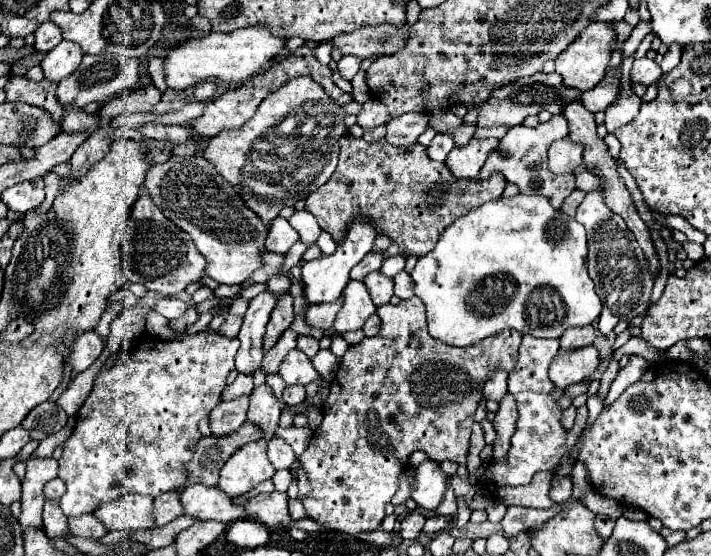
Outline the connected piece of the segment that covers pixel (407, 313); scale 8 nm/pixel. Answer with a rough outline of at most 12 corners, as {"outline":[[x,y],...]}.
{"outline":[[417,297],[377,309],[299,457],[307,517],[381,527],[413,451],[467,465],[519,331],[427,335]]}

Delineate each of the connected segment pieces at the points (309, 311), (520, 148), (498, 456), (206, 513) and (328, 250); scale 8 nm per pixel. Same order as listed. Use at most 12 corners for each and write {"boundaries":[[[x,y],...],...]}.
{"boundaries":[[[343,299],[307,307],[307,325],[331,329]],[[553,115],[533,129],[511,127],[479,177],[501,173],[521,193],[559,209],[575,175],[547,167],[551,143],[567,137]],[[511,395],[501,401],[493,427],[493,461],[509,453],[517,429],[517,405]],[[191,485],[183,515],[199,521],[245,519],[219,487]],[[321,231],[317,245],[323,257],[337,249],[327,231]]]}

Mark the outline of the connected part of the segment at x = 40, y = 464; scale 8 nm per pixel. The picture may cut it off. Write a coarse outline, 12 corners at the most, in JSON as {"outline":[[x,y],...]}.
{"outline":[[29,457],[23,479],[23,527],[43,527],[43,487],[57,477],[53,457]]}

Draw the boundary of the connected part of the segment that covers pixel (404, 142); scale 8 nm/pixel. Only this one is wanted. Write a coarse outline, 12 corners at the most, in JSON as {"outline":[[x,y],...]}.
{"outline":[[425,113],[389,119],[387,143],[411,147],[427,129]]}

